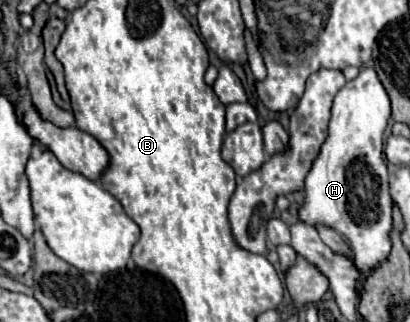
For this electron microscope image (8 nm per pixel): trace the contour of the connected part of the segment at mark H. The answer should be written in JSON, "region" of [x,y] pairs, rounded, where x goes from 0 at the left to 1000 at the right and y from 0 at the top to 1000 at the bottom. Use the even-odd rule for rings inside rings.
{"region":[[[880,211],[876,236],[846,255],[817,298],[807,335],[807,373],[798,429],[763,497],[754,540],[739,571],[739,627],[729,634],[729,683],[754,702],[798,702],[827,720],[866,776],[866,820],[880,845],[905,845],[934,814],[944,814],[954,789],[954,714],[959,714],[959,615],[949,602],[949,528],[944,497],[934,484],[934,410],[954,366],[949,298],[924,255],[910,211]]]}

